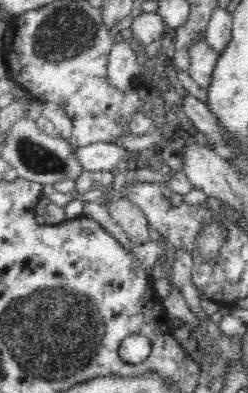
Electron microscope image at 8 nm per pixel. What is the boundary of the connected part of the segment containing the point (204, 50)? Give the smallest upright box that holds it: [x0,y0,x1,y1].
[188,34,218,93]

